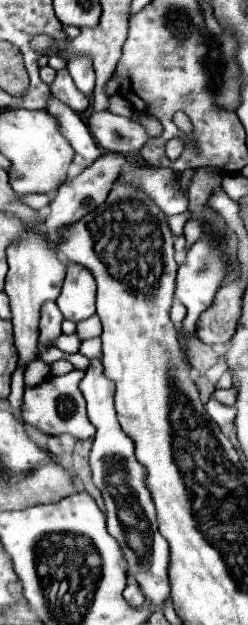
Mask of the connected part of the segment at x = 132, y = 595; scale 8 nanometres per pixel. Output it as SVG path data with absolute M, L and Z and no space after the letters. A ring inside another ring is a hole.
M137 583L127 585L127 589L123 591L123 597L125 597L125 601L127 601L131 607L141 607L141 605L145 603L145 597L141 595L141 589L137 587Z

